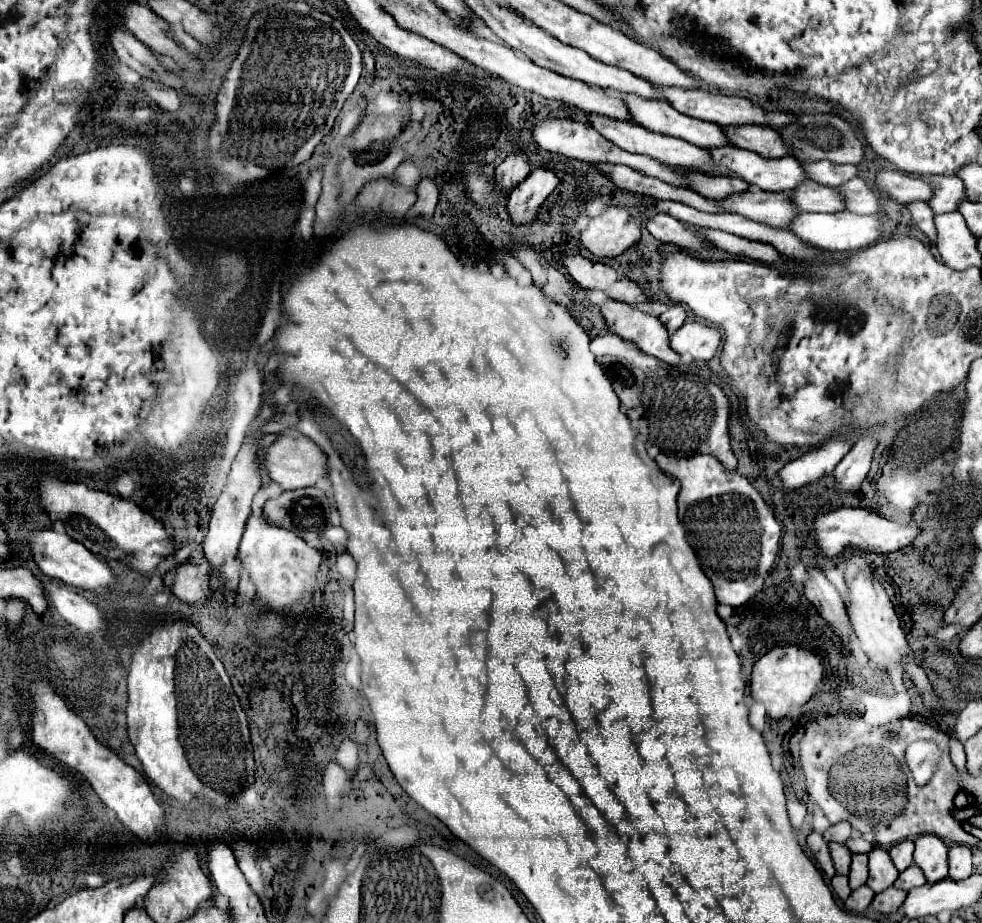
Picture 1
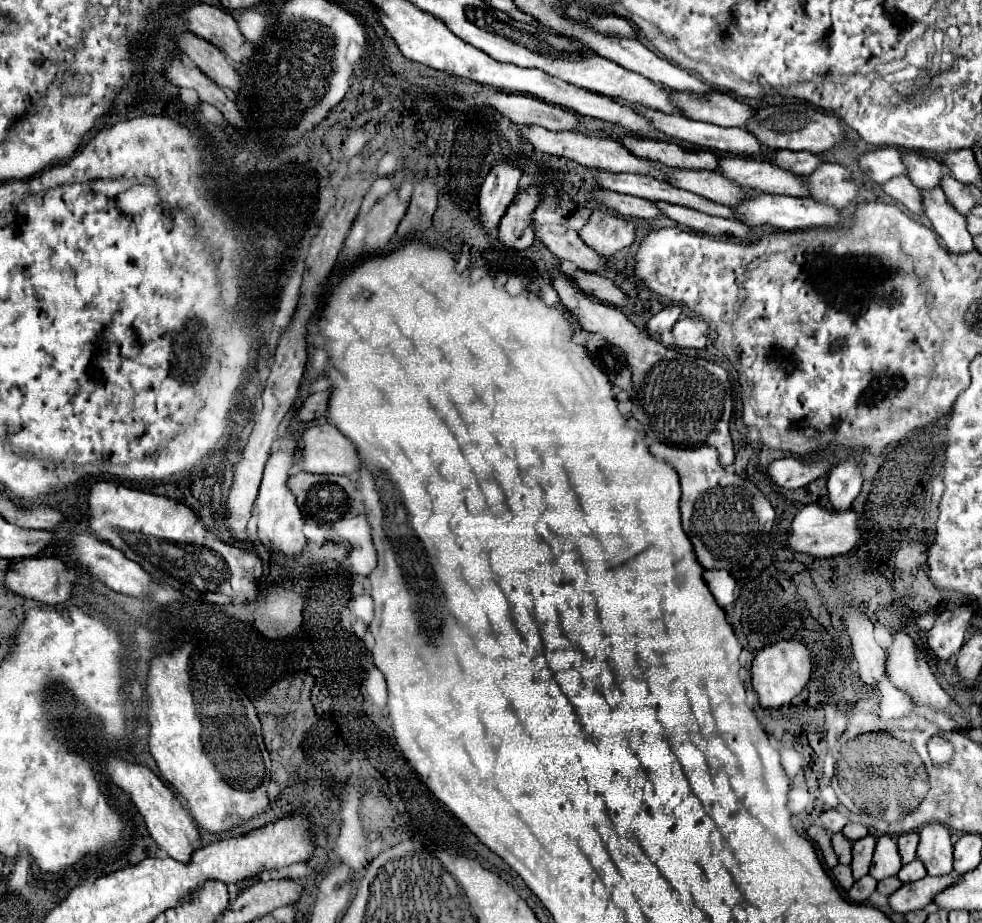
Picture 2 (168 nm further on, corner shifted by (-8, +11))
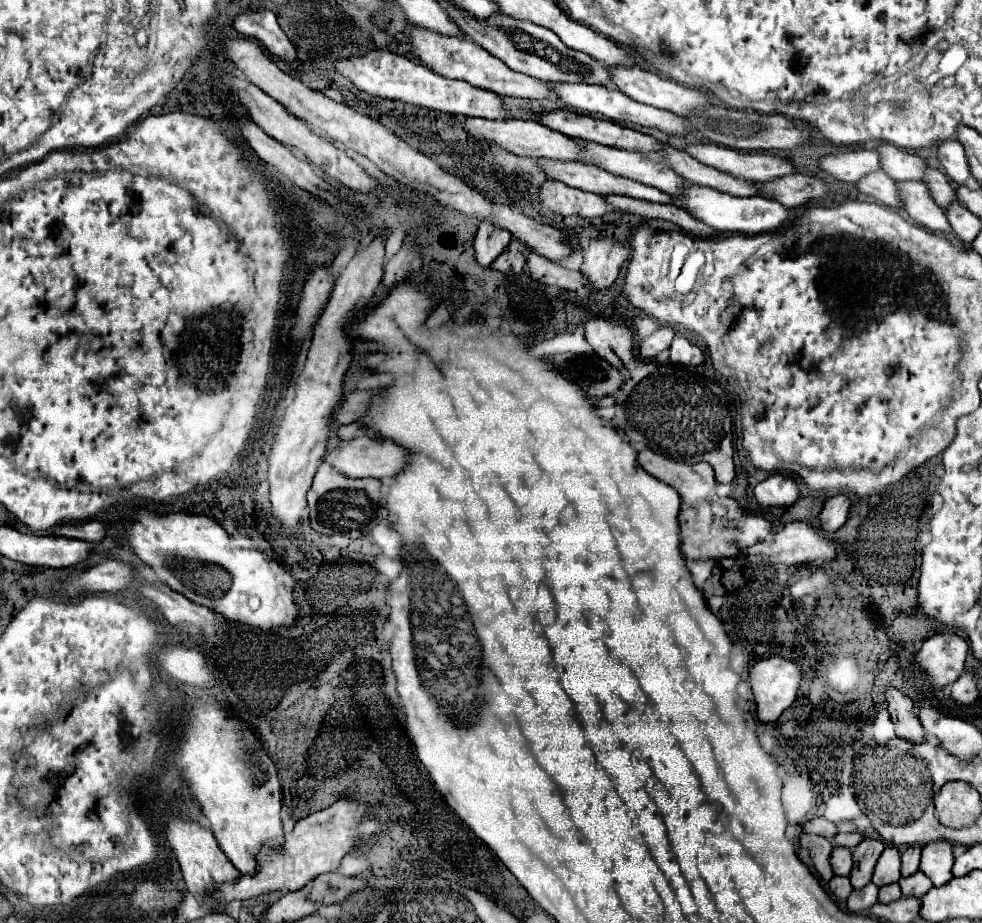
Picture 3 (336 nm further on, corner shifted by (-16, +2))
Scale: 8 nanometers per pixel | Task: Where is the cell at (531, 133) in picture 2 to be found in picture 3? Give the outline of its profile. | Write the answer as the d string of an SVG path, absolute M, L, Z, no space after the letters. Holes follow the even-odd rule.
M466 117L462 127L466 129L466 133L470 137L492 141L514 155L548 157L548 159L560 159L560 161L578 161L578 157L580 157L580 147L576 143L572 143L572 139L568 139L566 135L556 133L556 131L552 131L552 129L540 125L538 121L532 121L532 119L490 121L490 119L480 119L480 117Z

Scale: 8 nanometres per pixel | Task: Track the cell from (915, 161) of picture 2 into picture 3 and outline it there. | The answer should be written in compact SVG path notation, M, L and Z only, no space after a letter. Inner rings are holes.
M882 143L876 147L876 153L880 155L880 163L884 163L882 171L896 179L896 181L906 181L906 179L922 179L926 171L926 161L916 157L914 153L902 151L894 145Z

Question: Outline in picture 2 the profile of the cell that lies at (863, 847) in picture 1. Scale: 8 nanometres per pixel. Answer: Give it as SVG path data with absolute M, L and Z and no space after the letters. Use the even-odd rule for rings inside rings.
M846 824L846 826L844 826L844 830L842 830L842 834L854 842L854 840L864 838L864 836L868 834L868 828L866 828L866 826L862 826L862 824Z

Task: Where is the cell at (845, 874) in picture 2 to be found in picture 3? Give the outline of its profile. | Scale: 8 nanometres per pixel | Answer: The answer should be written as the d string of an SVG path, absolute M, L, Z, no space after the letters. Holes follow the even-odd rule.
M832 877L830 883L828 883L828 889L836 895L836 899L840 901L846 901L848 895L852 893L852 885L848 881L848 877Z

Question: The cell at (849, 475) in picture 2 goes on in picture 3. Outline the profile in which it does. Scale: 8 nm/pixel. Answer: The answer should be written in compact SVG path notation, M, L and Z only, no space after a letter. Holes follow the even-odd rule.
M844 495L830 497L818 515L820 525L822 525L822 533L832 535L834 531L838 531L846 523L848 511L850 511L850 499L848 497L844 497Z

